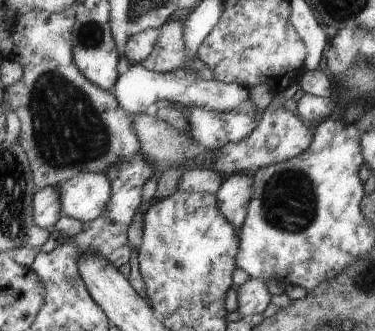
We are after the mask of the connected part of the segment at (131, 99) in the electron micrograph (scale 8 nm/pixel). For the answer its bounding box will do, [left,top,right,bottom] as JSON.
[111,63,250,114]

